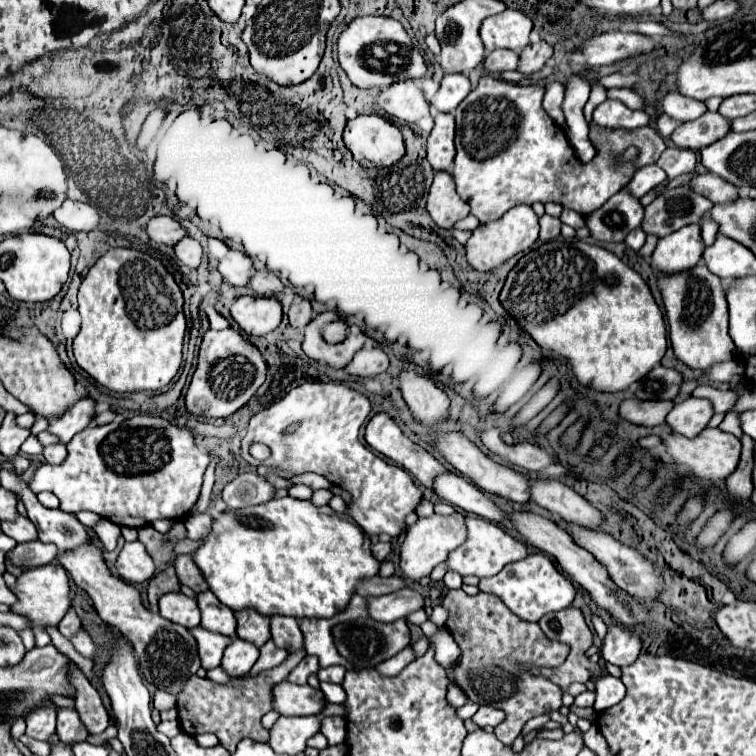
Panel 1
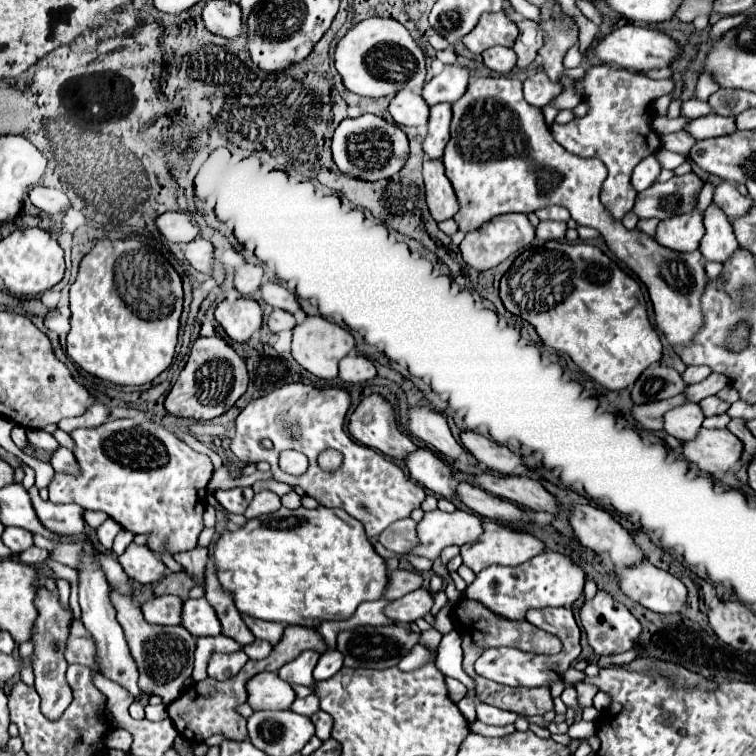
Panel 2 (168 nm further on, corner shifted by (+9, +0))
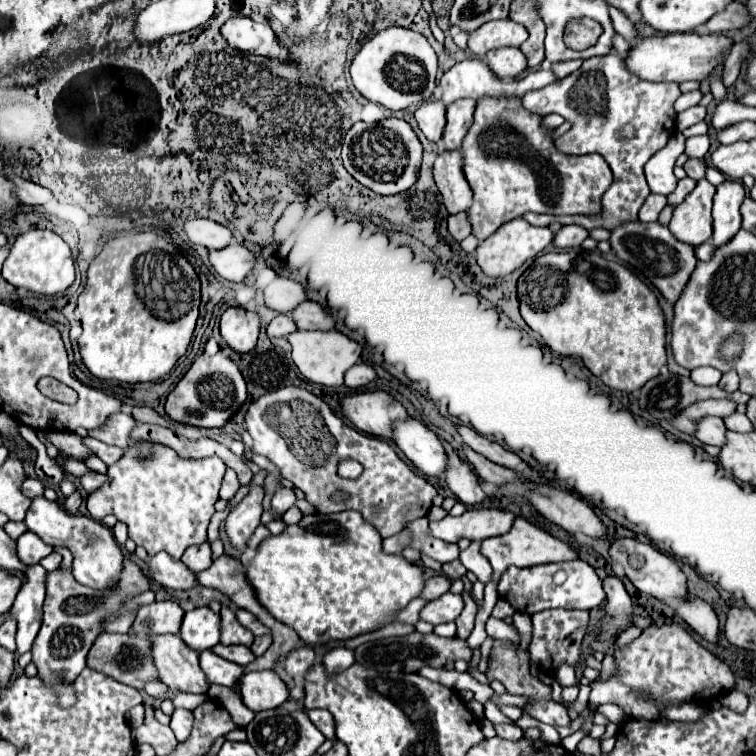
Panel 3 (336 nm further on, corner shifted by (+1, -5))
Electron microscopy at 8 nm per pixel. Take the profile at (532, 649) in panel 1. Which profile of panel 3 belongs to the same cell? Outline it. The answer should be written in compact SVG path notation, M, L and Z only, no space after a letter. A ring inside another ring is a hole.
M494 640L492 650L490 650L490 660L488 660L488 670L486 670L486 678L488 682L502 682L504 688L510 694L516 696L524 696L528 698L528 704L522 708L528 716L550 724L550 726L568 726L570 724L570 716L566 712L566 706L558 704L552 700L552 688L546 686L544 682L540 682L538 678L530 676L530 664L528 664L528 650L522 650L518 644L510 642L510 640Z

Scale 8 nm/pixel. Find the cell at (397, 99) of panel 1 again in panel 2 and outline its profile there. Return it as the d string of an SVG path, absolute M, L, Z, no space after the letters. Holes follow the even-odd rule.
M408 89L398 91L394 95L388 111L398 125L418 127L418 125L428 123L428 103L420 95L416 95L414 91L408 91Z

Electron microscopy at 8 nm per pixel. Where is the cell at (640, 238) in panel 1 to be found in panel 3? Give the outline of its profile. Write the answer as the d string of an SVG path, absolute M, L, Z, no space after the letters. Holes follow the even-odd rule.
M650 194L644 202L644 206L640 208L640 222L656 222L658 220L658 214L660 210L666 206L666 196L660 196L660 194Z

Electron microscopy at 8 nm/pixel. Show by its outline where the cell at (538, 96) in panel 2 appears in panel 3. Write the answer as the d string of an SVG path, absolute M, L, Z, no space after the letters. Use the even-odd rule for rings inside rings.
M606 54L606 56L594 56L588 58L584 62L584 66L580 70L576 70L574 74L570 74L564 80L558 80L558 84L550 84L546 88L540 90L530 90L524 94L522 104L534 112L534 114L560 114L566 120L572 122L570 132L562 134L560 138L556 138L556 148L564 154L592 154L598 152L604 156L604 160L608 162L608 166L614 172L614 182L608 188L608 192L602 198L602 214L600 216L583 216L583 215L565 215L553 216L550 214L537 214L528 212L523 218L530 224L538 227L549 226L553 222L559 222L562 225L577 224L587 230L594 228L614 228L622 222L630 222L630 220L638 220L638 210L644 204L644 200L648 198L650 190L644 178L644 164L652 158L652 154L656 154L660 148L666 146L670 134L674 134L674 122L676 122L676 112L672 108L674 100L680 96L680 88L676 82L646 82L646 80L638 80L634 74L626 72L624 68L624 60L614 56L614 54Z

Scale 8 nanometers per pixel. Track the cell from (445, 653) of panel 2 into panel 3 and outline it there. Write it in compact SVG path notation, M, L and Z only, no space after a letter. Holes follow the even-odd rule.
M486 702L486 704L484 704L484 714L486 714L486 718L488 718L490 722L510 722L510 720L500 712L500 708L498 708L494 702Z

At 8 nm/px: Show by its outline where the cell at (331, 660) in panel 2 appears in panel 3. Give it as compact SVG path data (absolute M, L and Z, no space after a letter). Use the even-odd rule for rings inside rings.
M336 648L336 650L330 650L330 652L324 654L322 664L324 664L326 674L338 674L338 672L344 672L346 668L350 668L350 666L354 664L354 652L348 650L348 648Z

